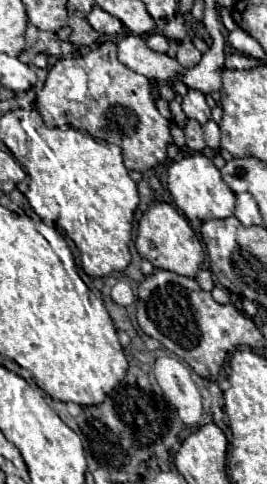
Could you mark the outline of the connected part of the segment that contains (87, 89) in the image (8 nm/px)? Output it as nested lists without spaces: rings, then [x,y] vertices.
[[[104,41],[82,57],[58,59],[36,97],[36,107],[48,127],[72,125],[96,139],[114,143],[122,149],[124,165],[144,173],[166,161],[166,147],[172,141],[170,121],[160,115],[150,87],[148,77],[120,63],[116,45]]]

